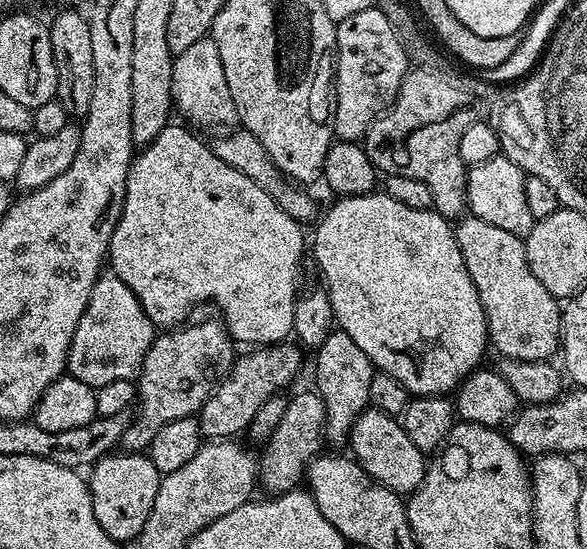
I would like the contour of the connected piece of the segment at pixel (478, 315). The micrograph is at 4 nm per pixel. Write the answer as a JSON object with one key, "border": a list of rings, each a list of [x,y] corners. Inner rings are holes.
{"border":[[[384,191],[365,193],[359,197],[344,197],[335,200],[330,210],[321,214],[317,222],[318,230],[314,233],[313,264],[317,265],[322,280],[326,282],[326,290],[332,299],[332,311],[337,328],[343,333],[352,335],[356,347],[368,355],[379,373],[392,375],[396,383],[400,383],[414,397],[437,397],[450,395],[465,381],[467,375],[483,364],[482,356],[488,353],[488,334],[486,331],[486,316],[480,303],[480,295],[476,295],[476,283],[472,283],[472,275],[468,275],[468,267],[464,263],[464,255],[460,255],[460,247],[454,238],[451,222],[434,212],[433,208],[413,209],[404,207],[404,203],[396,203]]]}

